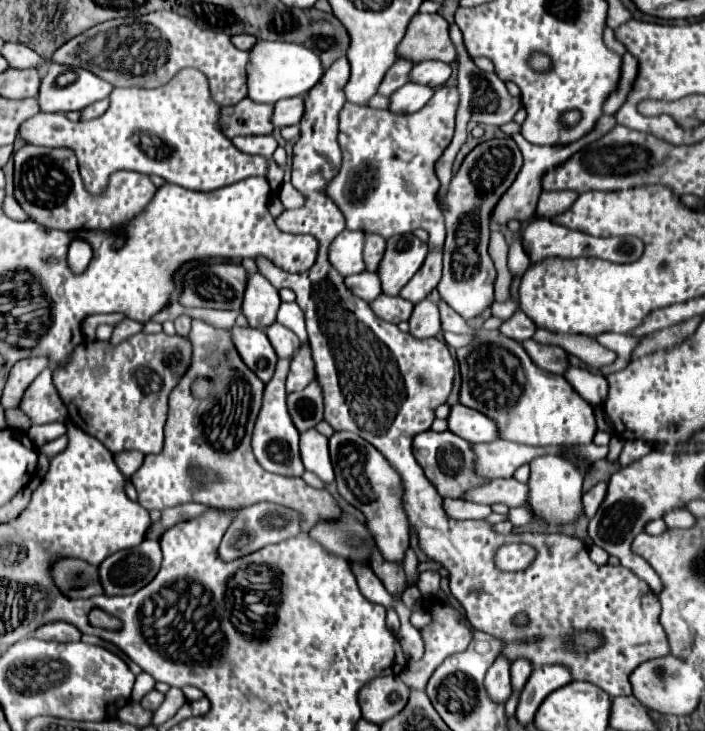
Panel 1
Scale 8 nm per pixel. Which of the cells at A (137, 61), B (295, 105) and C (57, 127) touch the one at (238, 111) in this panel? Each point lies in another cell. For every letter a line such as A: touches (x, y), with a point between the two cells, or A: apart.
A: touches (235, 103)
B: touches (272, 117)
C: touches (220, 126)

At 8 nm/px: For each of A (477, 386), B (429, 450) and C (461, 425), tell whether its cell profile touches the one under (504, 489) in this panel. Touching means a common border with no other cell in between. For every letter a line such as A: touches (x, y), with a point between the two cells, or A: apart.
A: apart
B: touches (477, 487)
C: apart

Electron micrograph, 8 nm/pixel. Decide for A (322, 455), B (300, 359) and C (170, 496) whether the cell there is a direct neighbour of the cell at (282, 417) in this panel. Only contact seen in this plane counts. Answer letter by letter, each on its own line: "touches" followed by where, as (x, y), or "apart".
A: touches (299, 453)
B: touches (287, 375)
C: touches (252, 448)

